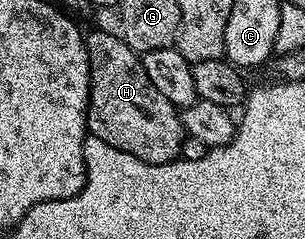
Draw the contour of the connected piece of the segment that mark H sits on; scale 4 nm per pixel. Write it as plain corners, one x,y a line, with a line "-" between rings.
95,30
85,41
92,68
88,131
149,164
176,161
183,149
183,120
176,106
151,83
142,57
118,33

